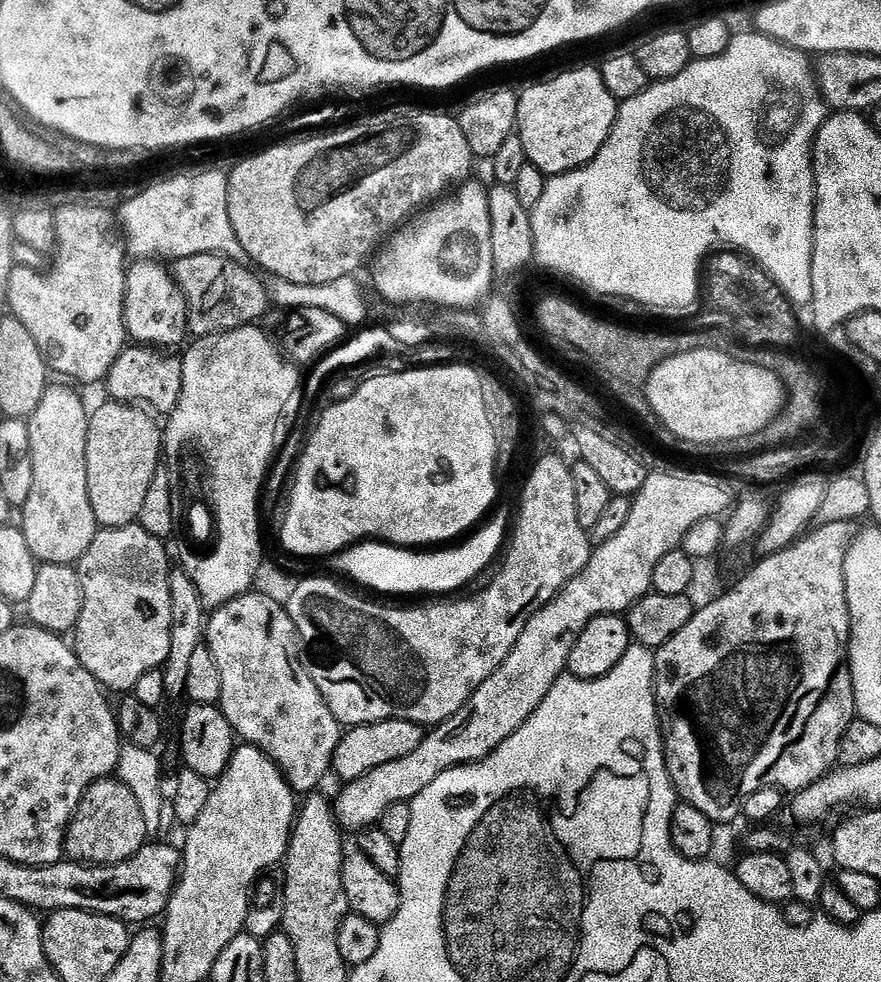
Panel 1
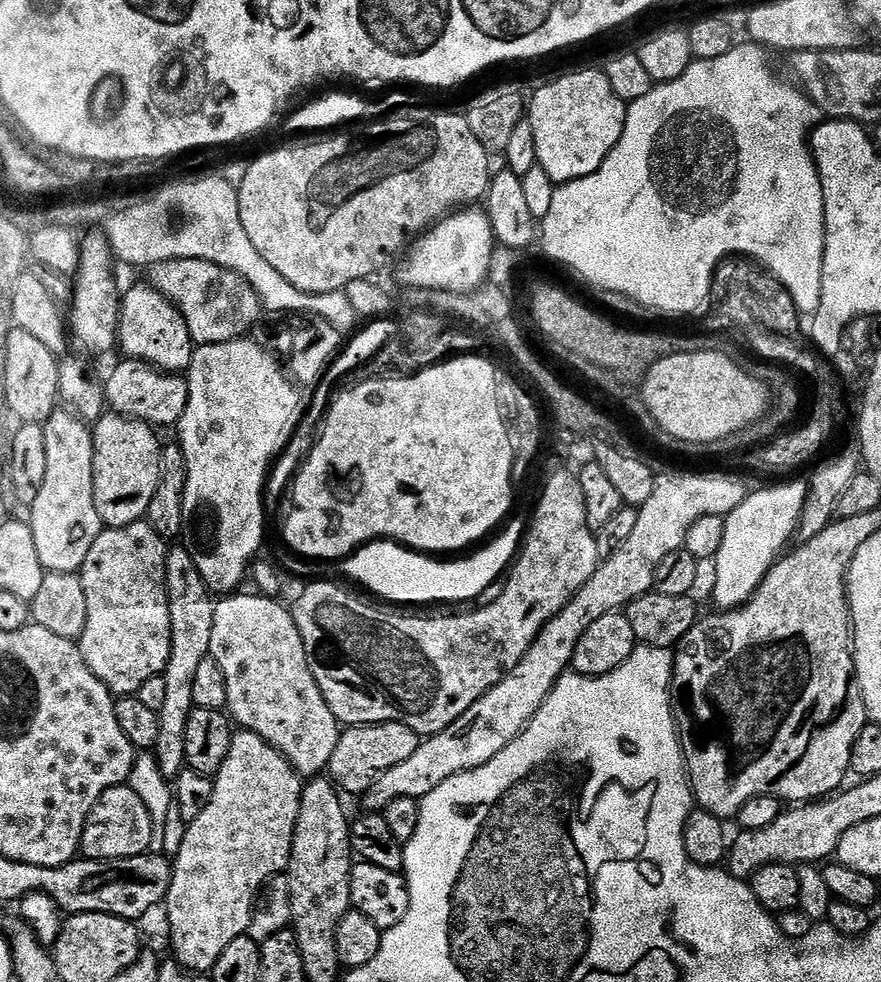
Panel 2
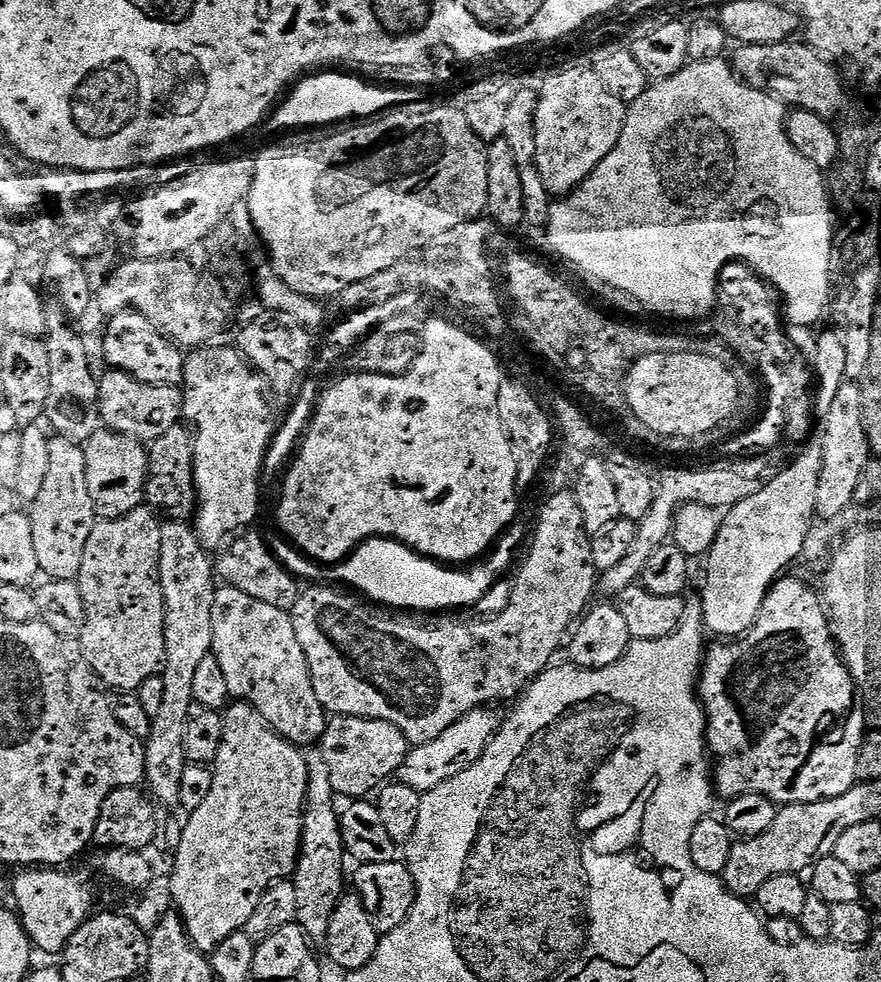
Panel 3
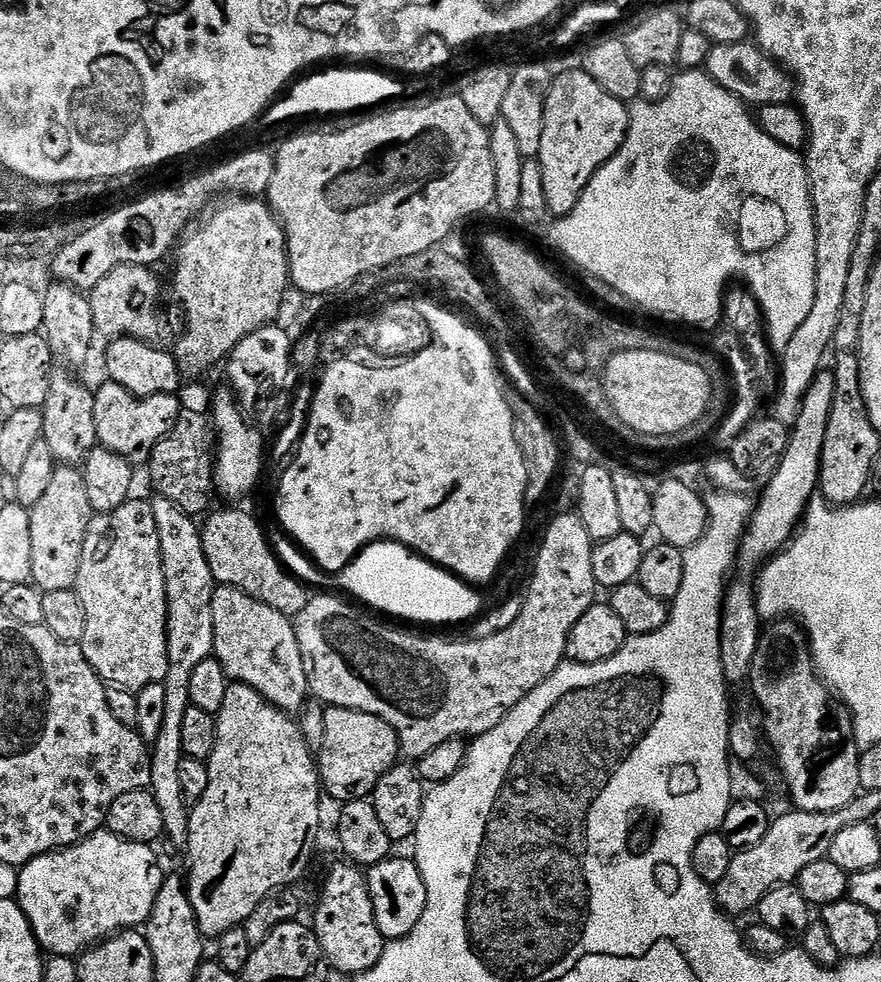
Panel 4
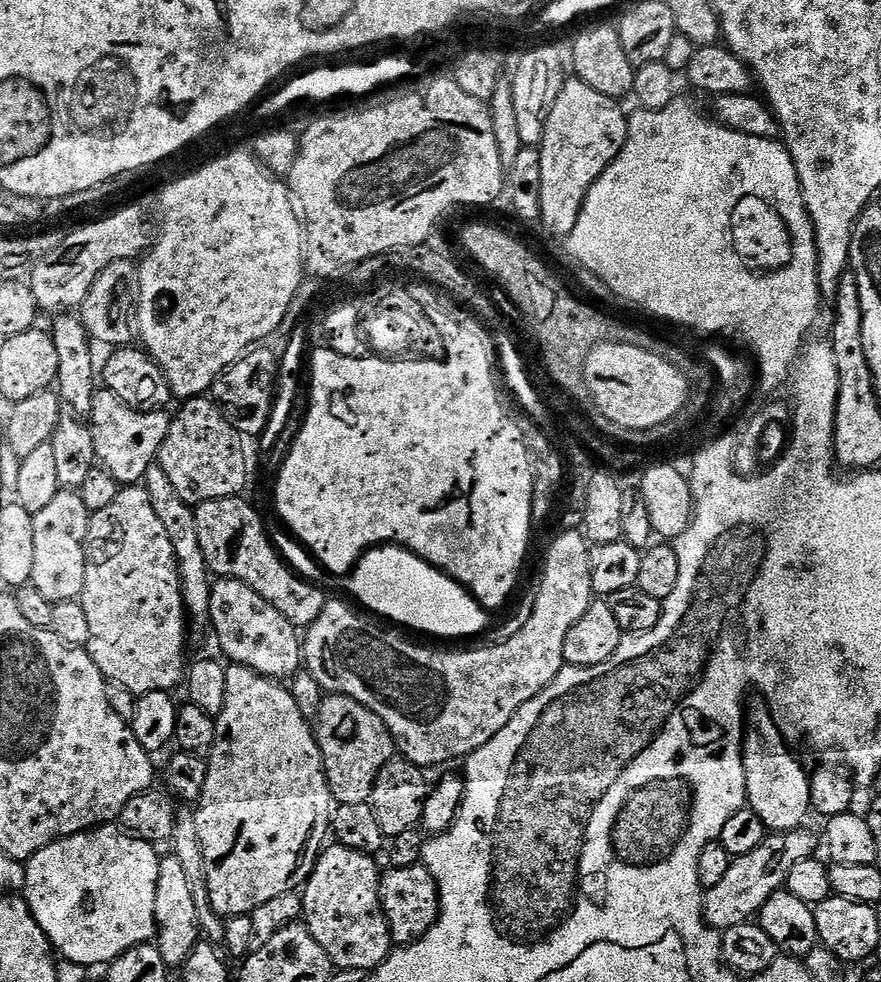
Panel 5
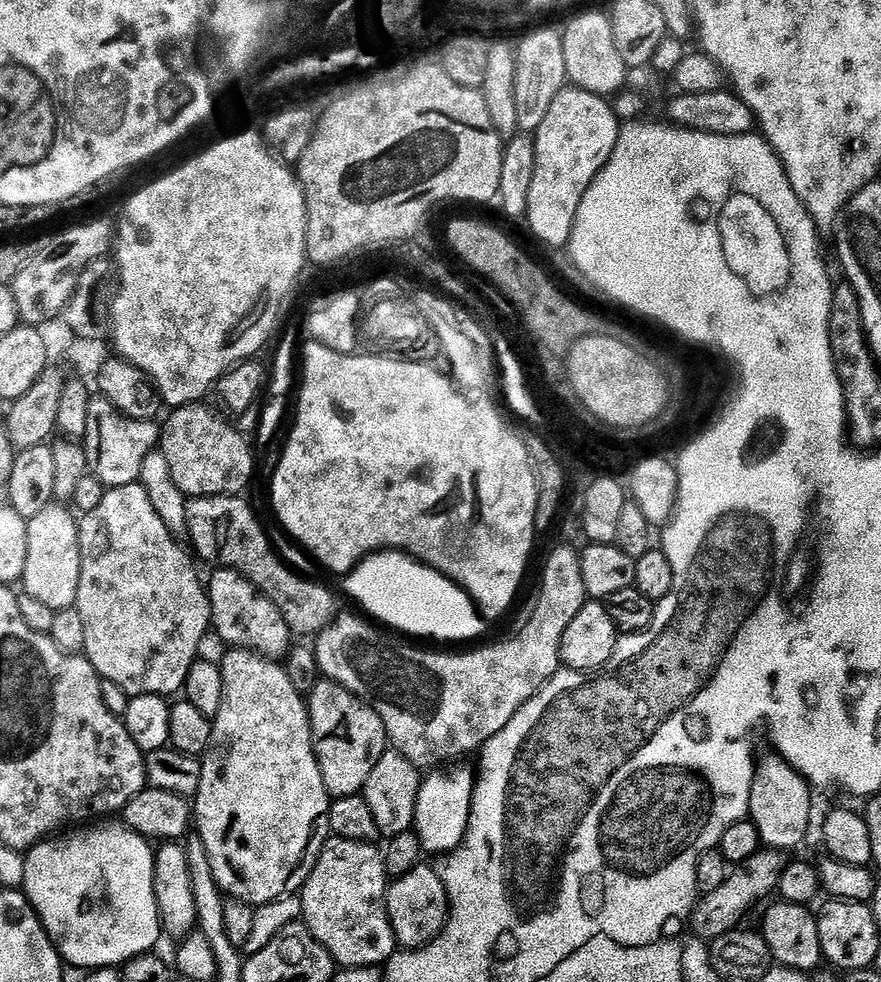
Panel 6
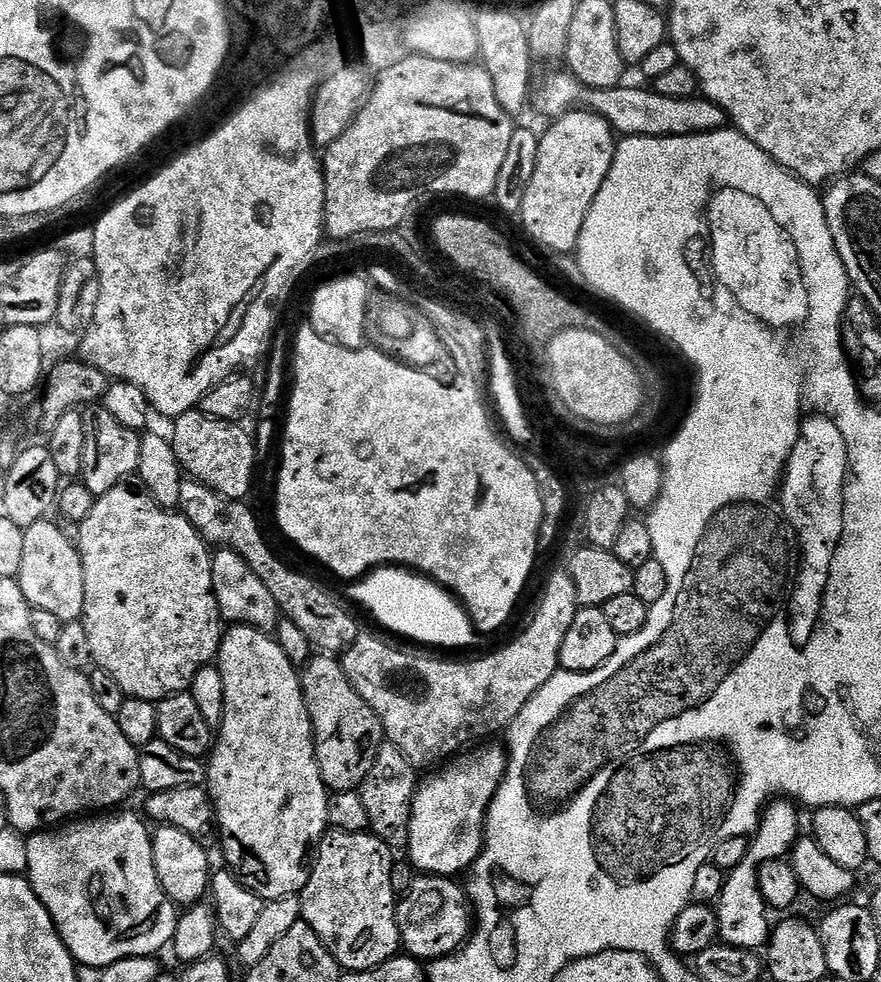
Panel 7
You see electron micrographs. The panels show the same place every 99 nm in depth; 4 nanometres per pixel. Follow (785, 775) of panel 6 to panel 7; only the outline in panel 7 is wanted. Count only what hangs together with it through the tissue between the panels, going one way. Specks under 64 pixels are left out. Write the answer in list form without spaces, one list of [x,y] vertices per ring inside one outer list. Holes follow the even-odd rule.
[[[784,798],[771,801],[761,813],[760,824],[749,841],[746,858],[727,873],[722,894],[715,907],[719,939],[723,943],[752,951],[763,949],[767,945],[772,922],[768,920],[768,907],[758,890],[756,874],[766,862],[785,859],[791,853],[802,832],[797,811],[799,809],[793,801]]]

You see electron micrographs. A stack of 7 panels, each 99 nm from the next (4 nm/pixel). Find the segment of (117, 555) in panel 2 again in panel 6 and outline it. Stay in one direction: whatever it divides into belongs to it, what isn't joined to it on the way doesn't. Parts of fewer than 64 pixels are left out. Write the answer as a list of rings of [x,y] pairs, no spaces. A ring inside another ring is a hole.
[[[139,482],[107,489],[98,507],[83,513],[78,523],[80,577],[74,607],[78,614],[82,614],[86,630],[83,655],[87,656],[101,680],[122,686],[130,698],[146,694],[175,697],[183,689],[186,674],[190,674],[190,666],[194,666],[201,655],[200,647],[212,628],[210,598],[205,581],[202,576],[200,580],[200,572],[196,569],[197,561],[187,547],[184,549],[172,537],[175,536],[173,529],[158,518],[150,497]]]

